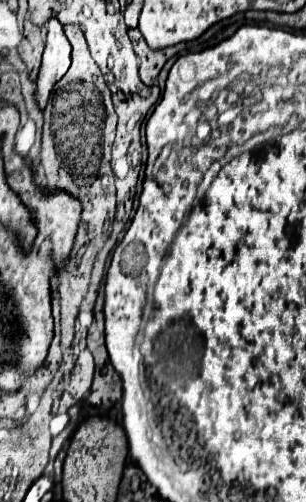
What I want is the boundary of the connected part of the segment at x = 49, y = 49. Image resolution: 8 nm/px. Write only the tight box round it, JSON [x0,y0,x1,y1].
[37,16,71,110]

